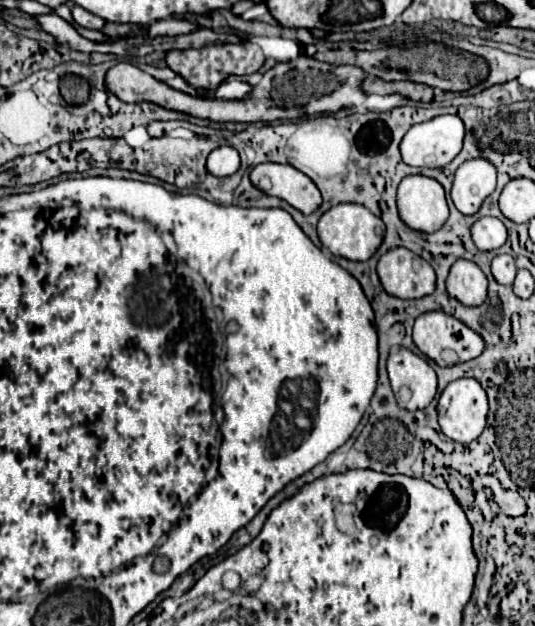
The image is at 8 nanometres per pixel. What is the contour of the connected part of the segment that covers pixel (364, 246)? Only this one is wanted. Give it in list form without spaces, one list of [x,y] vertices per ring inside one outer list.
[[[337,204],[327,210],[317,226],[321,244],[335,256],[343,256],[347,260],[369,260],[375,250],[381,246],[385,236],[385,224],[373,212],[363,208],[361,204]]]

